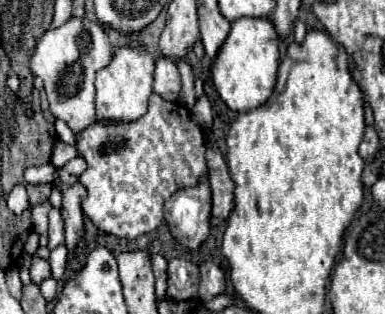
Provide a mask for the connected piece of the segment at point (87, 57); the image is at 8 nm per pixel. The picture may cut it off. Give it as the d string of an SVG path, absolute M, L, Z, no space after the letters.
M69 19L59 29L49 29L29 61L33 75L41 77L45 83L45 91L49 97L49 111L55 119L65 121L75 137L87 129L93 117L93 81L95 73L109 65L113 57L113 49L109 45L107 33L101 23L89 19Z

